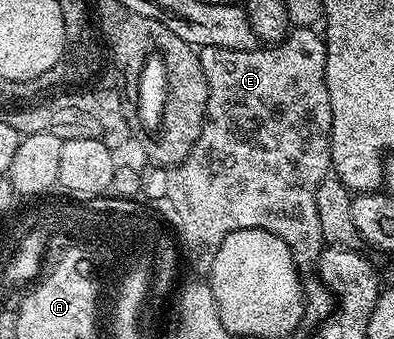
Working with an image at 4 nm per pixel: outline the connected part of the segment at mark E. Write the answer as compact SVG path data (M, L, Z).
M292 29L284 41L270 48L230 50L224 46L204 46L198 51L209 84L207 119L193 152L179 165L164 169L155 190L164 208L171 213L185 262L199 273L196 275L203 276L210 271L219 245L230 233L266 227L265 216L271 215L267 206L275 198L295 194L295 198L303 198L303 206L311 206L311 190L317 192L315 182L320 185L323 182L319 174L326 178L332 173L331 105L325 76L327 44L324 35L317 31Z

